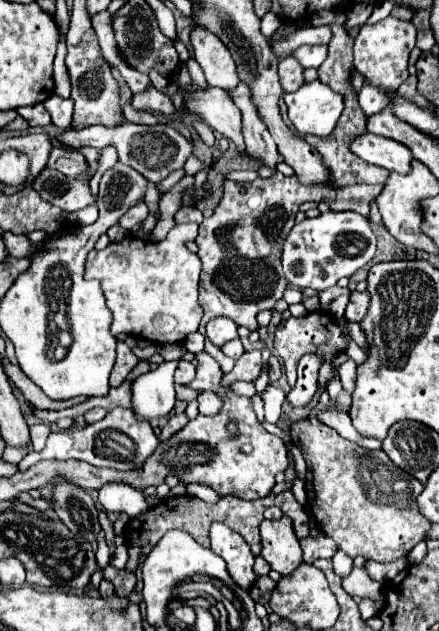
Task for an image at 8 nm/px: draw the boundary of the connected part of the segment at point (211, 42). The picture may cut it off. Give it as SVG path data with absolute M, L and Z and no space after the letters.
M196 27L192 31L192 45L194 45L194 59L202 67L210 87L232 91L240 83L236 63L228 47L224 47L224 43L214 33Z

